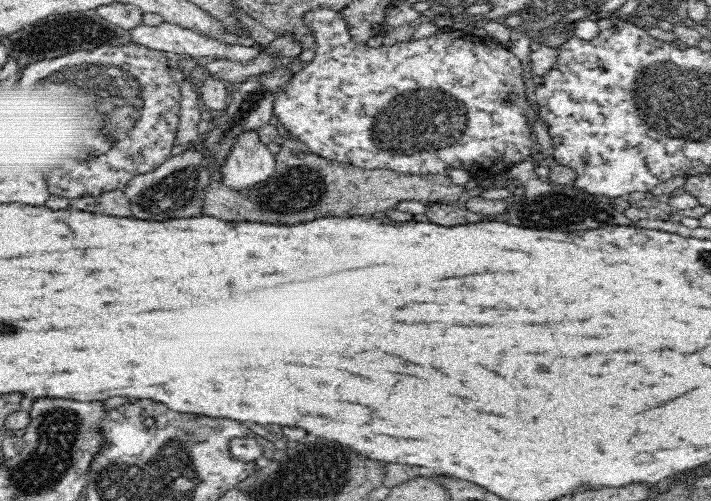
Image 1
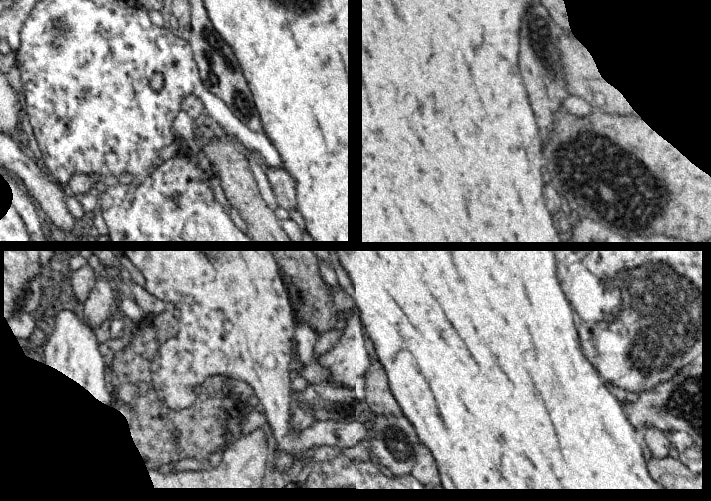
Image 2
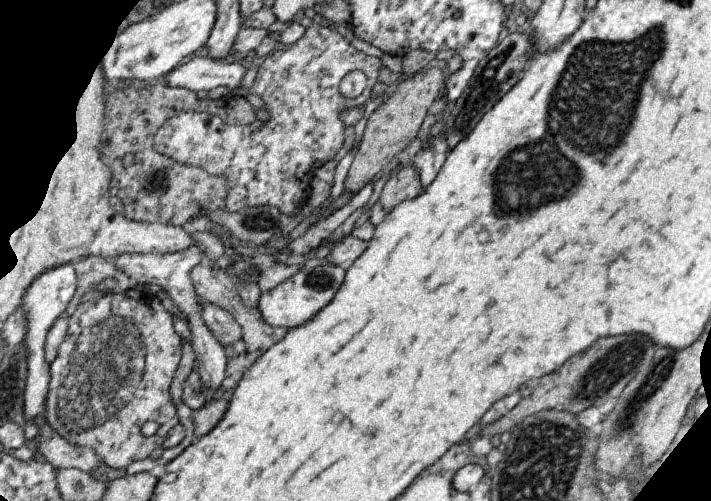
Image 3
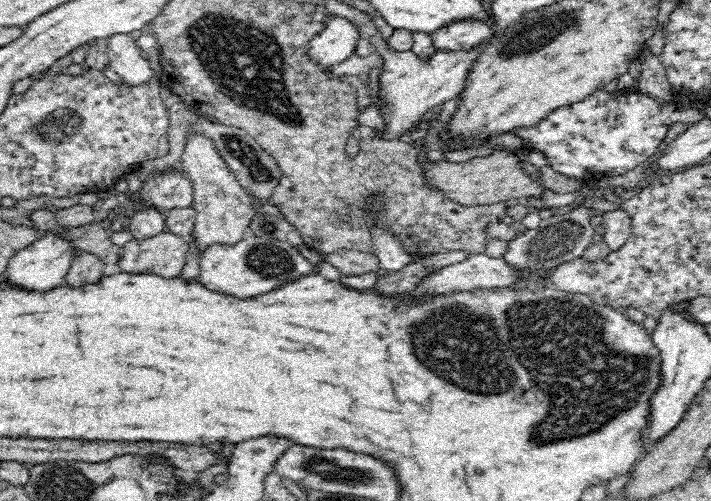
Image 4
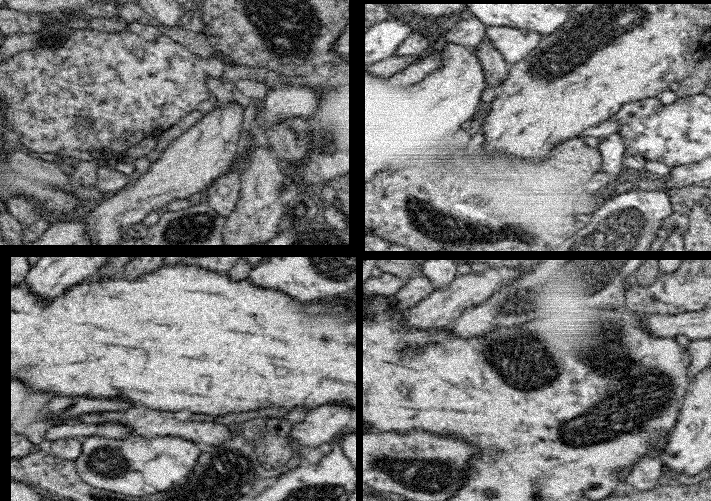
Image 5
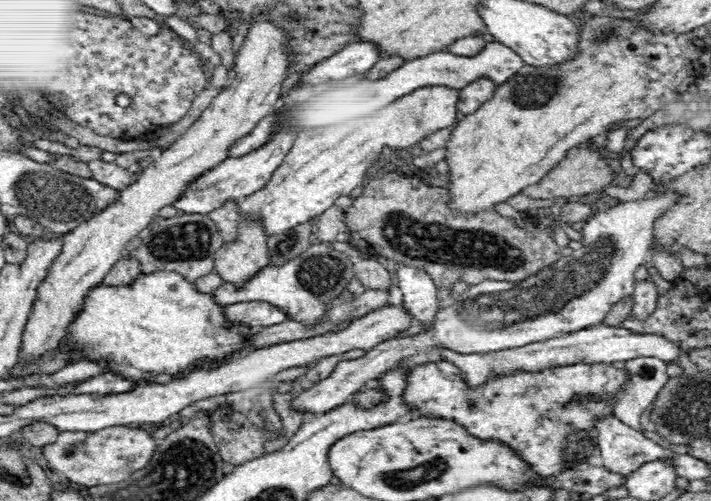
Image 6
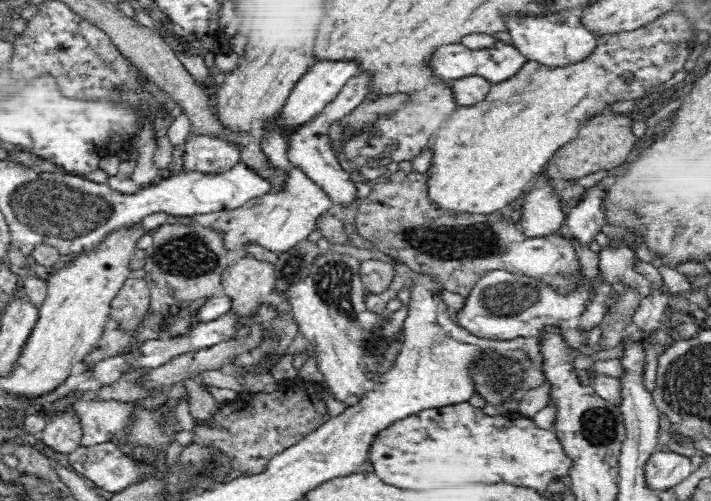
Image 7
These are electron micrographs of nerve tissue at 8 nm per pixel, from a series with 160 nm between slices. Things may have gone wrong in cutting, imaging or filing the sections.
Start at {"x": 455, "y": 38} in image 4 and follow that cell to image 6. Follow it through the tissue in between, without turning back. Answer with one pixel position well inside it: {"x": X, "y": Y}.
{"x": 495, "y": 61}

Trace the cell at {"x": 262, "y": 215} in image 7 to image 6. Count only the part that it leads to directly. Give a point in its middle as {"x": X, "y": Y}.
{"x": 324, "y": 163}

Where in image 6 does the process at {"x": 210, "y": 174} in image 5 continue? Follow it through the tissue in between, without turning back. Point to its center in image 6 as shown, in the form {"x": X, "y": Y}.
{"x": 91, "y": 250}

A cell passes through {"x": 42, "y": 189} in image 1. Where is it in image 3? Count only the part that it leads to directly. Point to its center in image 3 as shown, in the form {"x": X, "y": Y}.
{"x": 123, "y": 494}

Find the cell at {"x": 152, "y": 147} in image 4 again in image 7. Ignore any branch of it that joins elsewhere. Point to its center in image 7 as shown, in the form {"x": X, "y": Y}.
{"x": 58, "y": 42}

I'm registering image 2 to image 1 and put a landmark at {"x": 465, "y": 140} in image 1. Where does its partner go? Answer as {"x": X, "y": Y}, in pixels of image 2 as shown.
{"x": 198, "y": 198}

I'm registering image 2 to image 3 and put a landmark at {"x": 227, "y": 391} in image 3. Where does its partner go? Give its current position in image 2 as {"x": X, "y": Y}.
{"x": 413, "y": 432}

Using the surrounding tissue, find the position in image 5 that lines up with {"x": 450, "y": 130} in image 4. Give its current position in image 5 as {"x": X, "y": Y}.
{"x": 509, "y": 118}

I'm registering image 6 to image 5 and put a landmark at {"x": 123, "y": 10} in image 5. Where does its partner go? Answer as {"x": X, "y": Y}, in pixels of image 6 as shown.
{"x": 132, "y": 11}

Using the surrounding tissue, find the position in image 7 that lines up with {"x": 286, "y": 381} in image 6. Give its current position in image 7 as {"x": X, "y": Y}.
{"x": 303, "y": 377}

